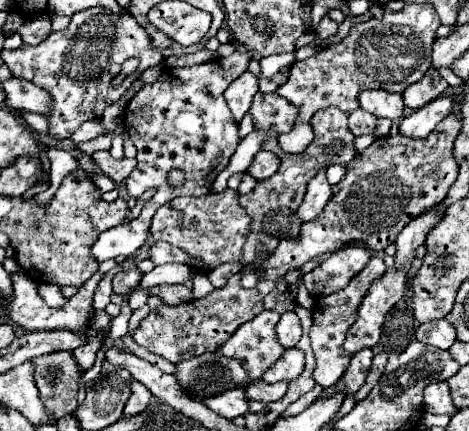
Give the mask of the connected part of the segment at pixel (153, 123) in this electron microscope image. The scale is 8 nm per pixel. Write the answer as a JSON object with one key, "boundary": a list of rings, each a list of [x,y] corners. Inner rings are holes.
{"boundary":[[[232,53],[222,61],[208,61],[184,69],[168,69],[164,79],[154,85],[144,85],[124,109],[124,129],[130,141],[138,149],[138,165],[124,181],[130,197],[140,197],[146,189],[156,189],[154,197],[146,201],[142,213],[130,223],[116,225],[104,231],[92,247],[92,259],[98,263],[116,257],[128,257],[138,251],[146,237],[150,221],[158,207],[180,195],[202,197],[208,193],[216,175],[228,165],[232,153],[240,143],[240,129],[234,121],[230,107],[226,105],[226,87],[248,69],[248,53]],[[170,169],[184,169],[186,183],[182,187],[170,187],[166,183],[166,173]]]}

